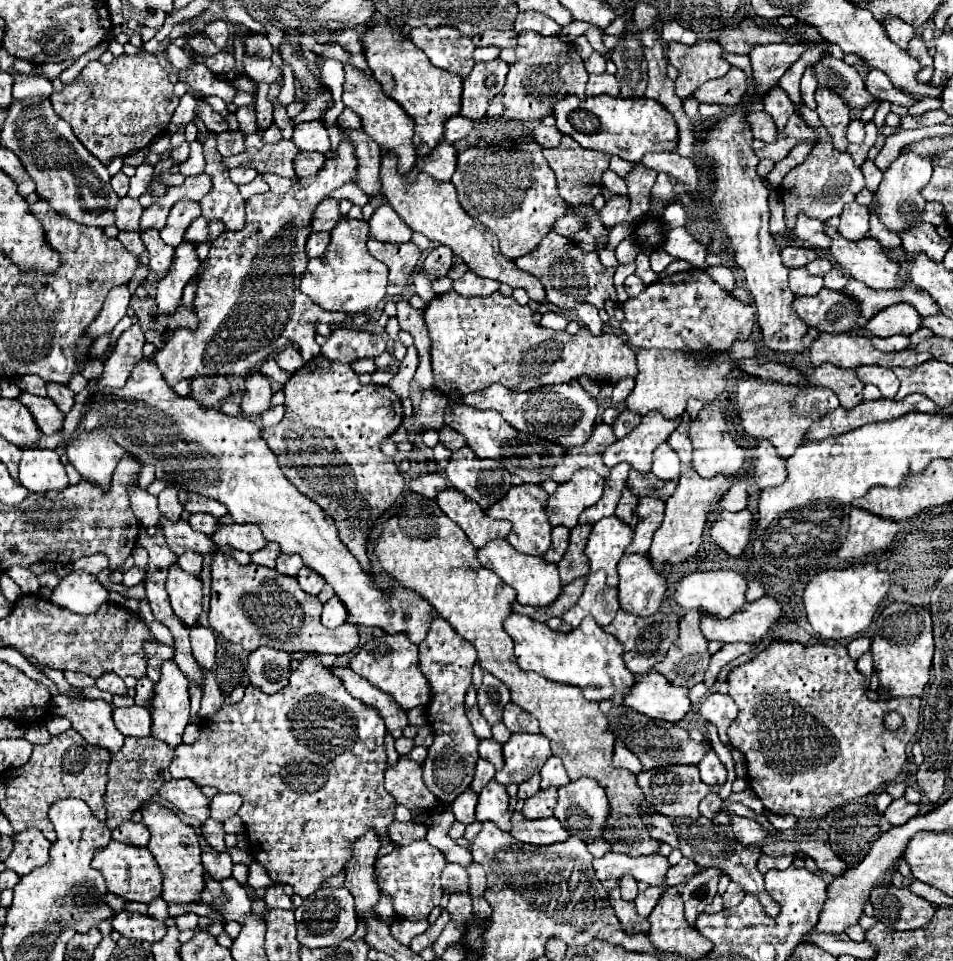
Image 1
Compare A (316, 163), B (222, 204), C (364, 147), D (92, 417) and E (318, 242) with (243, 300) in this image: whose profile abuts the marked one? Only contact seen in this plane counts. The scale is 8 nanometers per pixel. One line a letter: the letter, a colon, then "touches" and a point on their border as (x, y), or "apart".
A: touches (316, 172)
B: touches (244, 222)
C: touches (355, 155)
D: touches (162, 375)
E: touches (305, 245)

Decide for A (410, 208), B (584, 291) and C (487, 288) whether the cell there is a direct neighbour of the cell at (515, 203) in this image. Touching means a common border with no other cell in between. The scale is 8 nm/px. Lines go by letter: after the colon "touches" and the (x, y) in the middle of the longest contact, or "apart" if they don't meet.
A: touches (480, 222)
B: touches (536, 246)
C: apart

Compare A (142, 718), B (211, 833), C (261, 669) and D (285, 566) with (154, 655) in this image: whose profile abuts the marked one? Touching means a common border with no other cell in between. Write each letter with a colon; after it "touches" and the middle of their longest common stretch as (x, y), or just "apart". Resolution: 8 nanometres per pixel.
A: apart
B: apart
C: apart
D: apart

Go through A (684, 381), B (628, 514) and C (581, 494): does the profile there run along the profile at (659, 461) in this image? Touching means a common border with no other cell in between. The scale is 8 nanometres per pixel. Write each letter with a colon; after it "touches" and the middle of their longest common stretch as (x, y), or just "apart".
A: apart
B: apart
C: apart

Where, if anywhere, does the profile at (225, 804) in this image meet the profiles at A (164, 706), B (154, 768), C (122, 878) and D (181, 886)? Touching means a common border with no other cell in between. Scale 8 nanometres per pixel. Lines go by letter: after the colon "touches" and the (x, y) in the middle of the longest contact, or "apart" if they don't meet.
A: apart
B: apart
C: apart
D: apart

